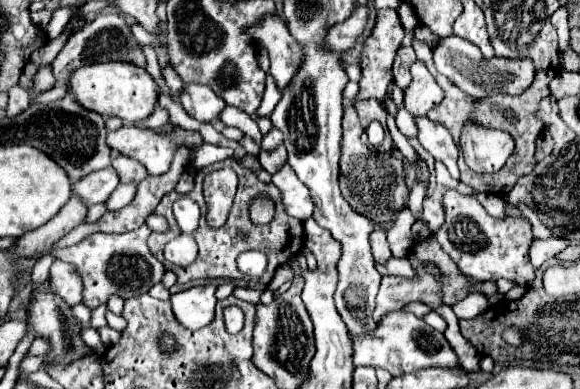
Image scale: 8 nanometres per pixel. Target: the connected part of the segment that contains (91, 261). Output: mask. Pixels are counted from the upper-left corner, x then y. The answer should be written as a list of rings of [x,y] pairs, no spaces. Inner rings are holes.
[[[143,224],[137,230],[123,232],[123,234],[91,234],[79,244],[71,248],[57,248],[53,250],[55,258],[75,264],[77,270],[83,276],[83,304],[87,304],[91,310],[107,302],[111,296],[119,296],[123,300],[135,298],[137,294],[149,292],[151,286],[161,282],[165,274],[165,266],[151,254],[147,246],[151,230]]]

